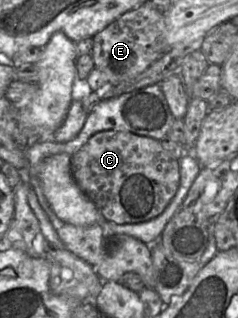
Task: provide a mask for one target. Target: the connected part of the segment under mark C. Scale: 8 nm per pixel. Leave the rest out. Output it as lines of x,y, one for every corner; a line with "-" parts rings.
101,131
71,156
71,172
78,186
107,221
133,224
159,216
175,196
180,181
179,160
163,149
159,140
125,131

